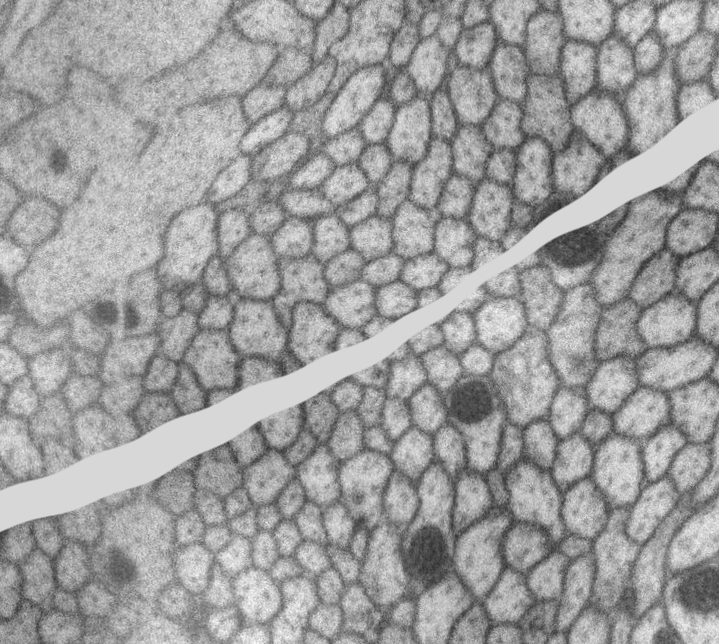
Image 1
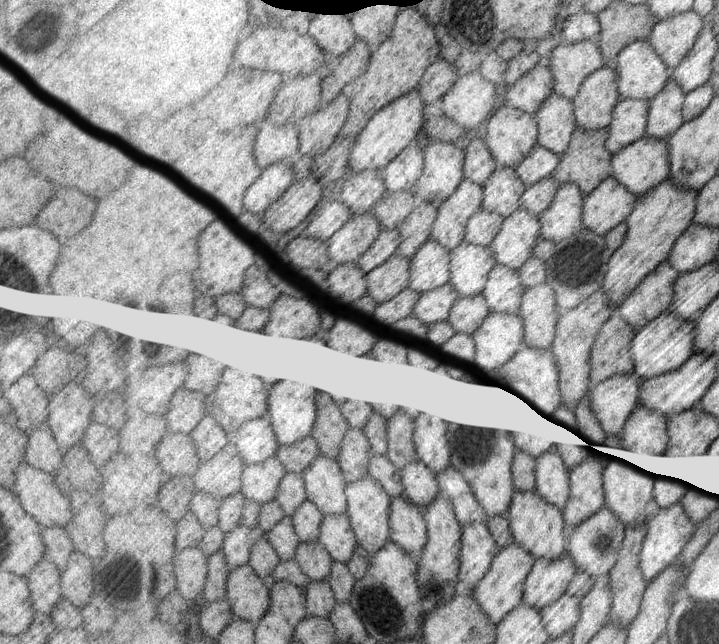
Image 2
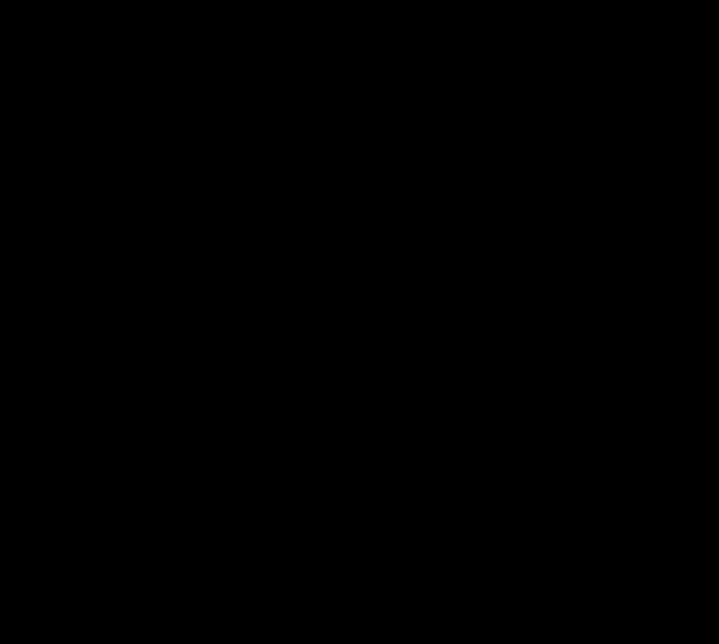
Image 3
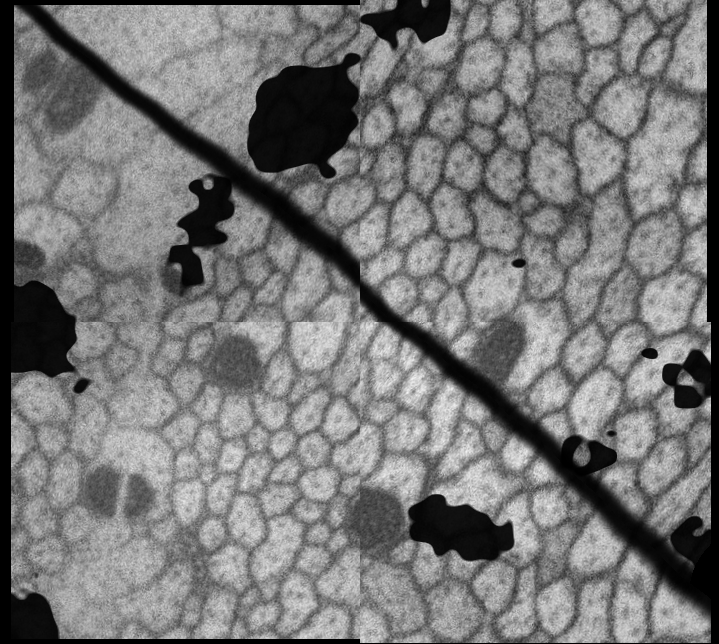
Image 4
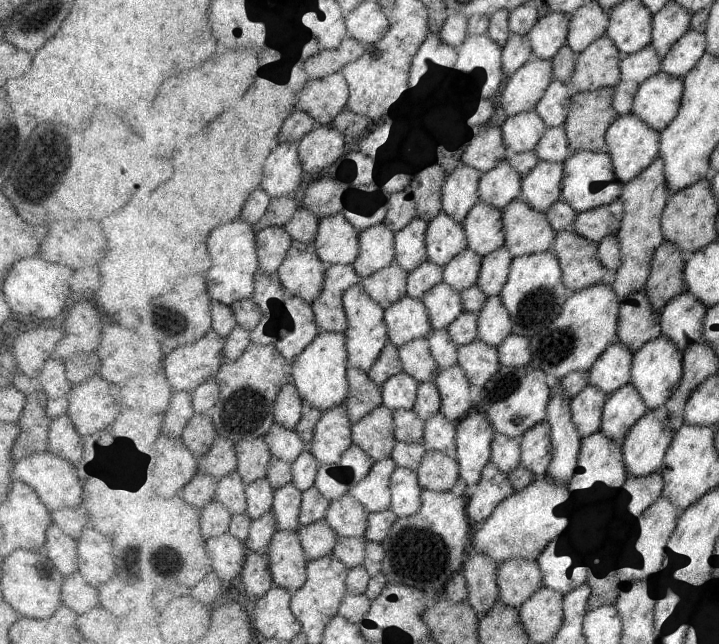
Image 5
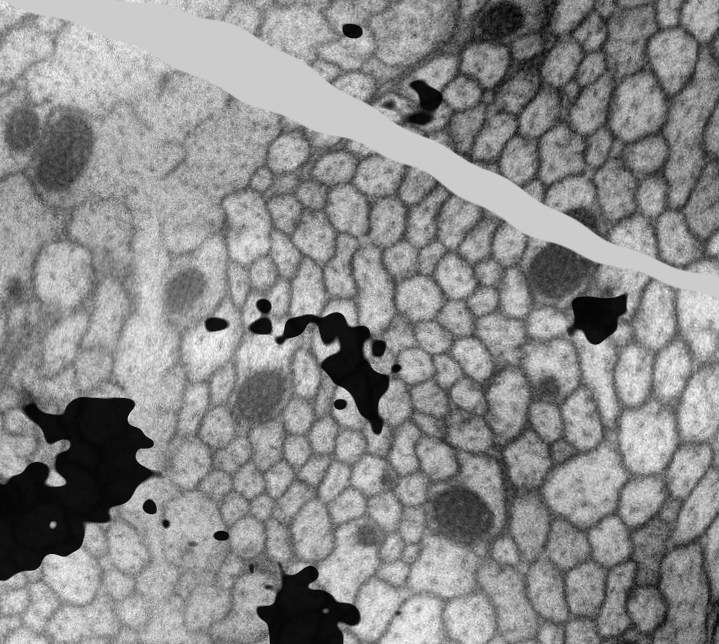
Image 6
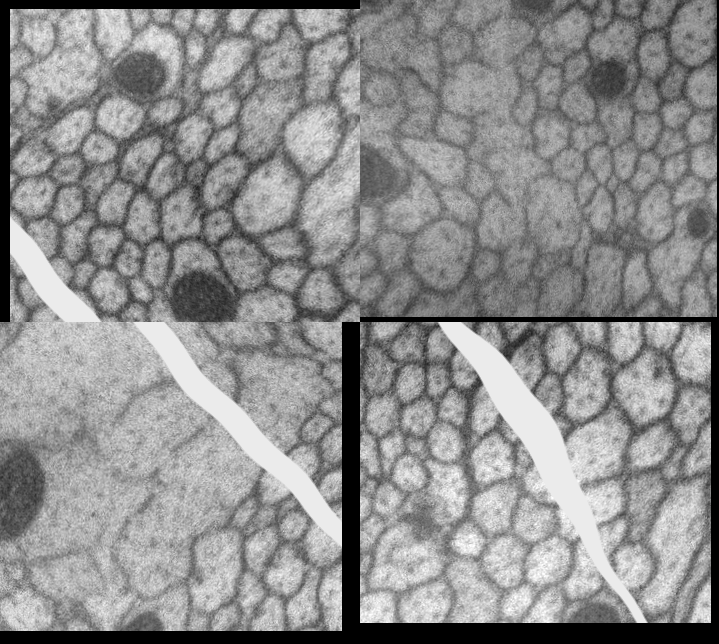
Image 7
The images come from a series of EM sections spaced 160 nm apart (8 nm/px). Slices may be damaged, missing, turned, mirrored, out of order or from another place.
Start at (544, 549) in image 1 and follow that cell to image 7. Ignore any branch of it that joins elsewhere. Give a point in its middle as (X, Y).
(649, 388)

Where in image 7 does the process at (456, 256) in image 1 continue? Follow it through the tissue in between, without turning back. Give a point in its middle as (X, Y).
(144, 223)

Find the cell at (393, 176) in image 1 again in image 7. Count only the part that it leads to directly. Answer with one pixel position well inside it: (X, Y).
(97, 180)

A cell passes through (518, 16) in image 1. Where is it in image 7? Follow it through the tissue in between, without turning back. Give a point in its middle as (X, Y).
(267, 28)

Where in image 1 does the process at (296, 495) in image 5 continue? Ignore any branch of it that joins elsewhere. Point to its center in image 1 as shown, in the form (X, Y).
(238, 557)

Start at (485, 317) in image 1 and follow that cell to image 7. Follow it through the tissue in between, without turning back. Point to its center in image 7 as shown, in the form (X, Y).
(201, 290)

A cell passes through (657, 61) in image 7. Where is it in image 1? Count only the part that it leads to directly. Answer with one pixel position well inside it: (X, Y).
(245, 438)

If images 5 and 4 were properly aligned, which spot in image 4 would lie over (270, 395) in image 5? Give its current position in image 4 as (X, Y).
(271, 354)

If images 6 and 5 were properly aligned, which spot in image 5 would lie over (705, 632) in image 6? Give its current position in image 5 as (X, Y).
(676, 643)

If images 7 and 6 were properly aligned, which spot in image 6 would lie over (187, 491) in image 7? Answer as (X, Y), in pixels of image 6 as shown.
(218, 160)

